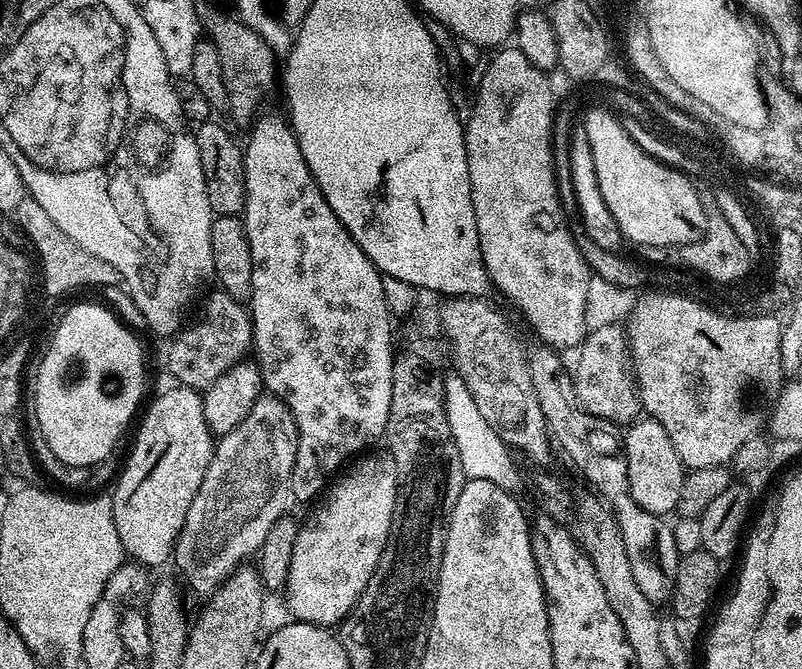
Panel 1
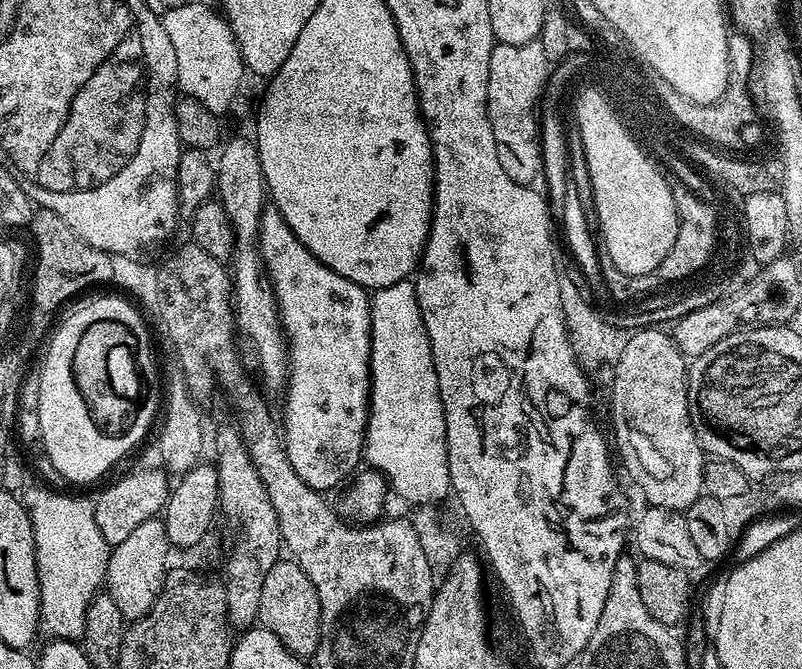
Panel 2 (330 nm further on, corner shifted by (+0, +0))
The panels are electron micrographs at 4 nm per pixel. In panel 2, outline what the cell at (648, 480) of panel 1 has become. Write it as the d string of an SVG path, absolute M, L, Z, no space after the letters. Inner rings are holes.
M659 327L641 328L629 336L632 337L623 341L612 372L612 428L616 431L616 444L629 478L640 487L647 503L654 508L684 512L704 491L706 459L688 409L688 364L671 335Z

